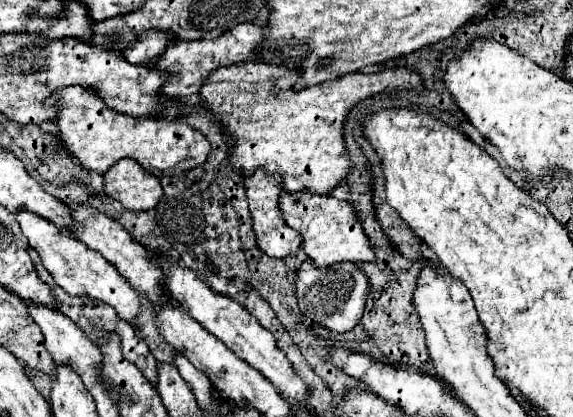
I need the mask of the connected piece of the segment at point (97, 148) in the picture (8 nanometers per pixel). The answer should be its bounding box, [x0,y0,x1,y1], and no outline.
[47,85,211,175]

